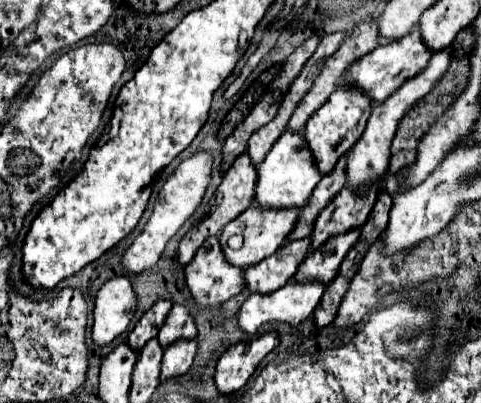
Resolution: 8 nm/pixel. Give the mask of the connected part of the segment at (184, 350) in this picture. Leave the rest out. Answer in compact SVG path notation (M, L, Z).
M187 340L187 342L177 342L171 344L165 352L163 352L163 360L161 360L161 382L181 376L183 372L189 370L193 356L197 350L197 342L195 340Z

